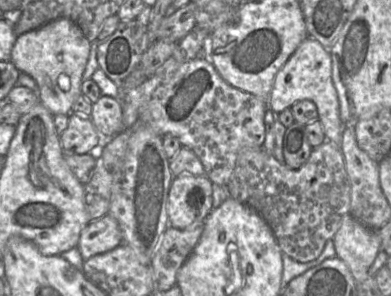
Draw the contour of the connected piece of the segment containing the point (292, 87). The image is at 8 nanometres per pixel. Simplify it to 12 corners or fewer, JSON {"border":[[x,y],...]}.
{"border":[[310,36],[276,74],[269,108],[316,104],[326,139],[344,124],[329,49]]}

